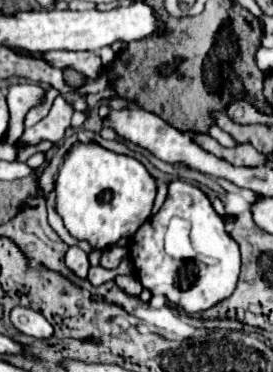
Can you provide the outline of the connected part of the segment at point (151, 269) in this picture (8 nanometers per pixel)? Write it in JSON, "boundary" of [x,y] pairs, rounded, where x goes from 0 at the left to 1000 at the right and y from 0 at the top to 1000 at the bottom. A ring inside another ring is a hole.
{"boundary":[[[634,481],[619,492],[619,519],[582,562],[575,578],[553,583],[546,599],[524,599],[473,659],[480,675],[480,712],[495,739],[509,745],[516,766],[546,777],[560,793],[604,793],[619,815],[678,831],[685,841],[722,841],[780,825],[788,815],[832,804],[861,772],[883,718],[875,664],[846,642],[846,632],[824,621],[824,594],[795,567],[780,562],[766,530],[714,497],[678,492],[663,481]],[[626,583],[663,583],[700,599],[700,642],[707,669],[722,680],[722,696],[707,691],[692,712],[626,696],[597,669],[597,632],[612,621],[612,605]]]}

